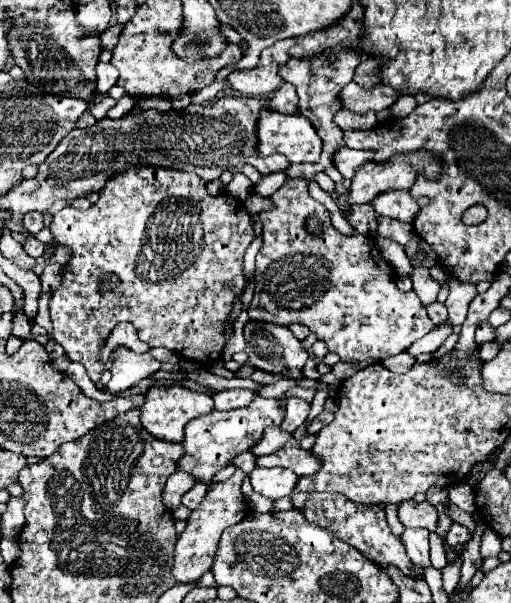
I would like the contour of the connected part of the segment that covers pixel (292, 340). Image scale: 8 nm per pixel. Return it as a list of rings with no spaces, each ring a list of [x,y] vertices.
[[[249,321],[245,325],[245,341],[247,341],[247,355],[249,355],[249,365],[267,373],[279,373],[283,379],[295,379],[301,381],[303,367],[309,359],[309,353],[303,349],[301,341],[289,331],[289,327],[279,327],[271,323],[255,323]]]

